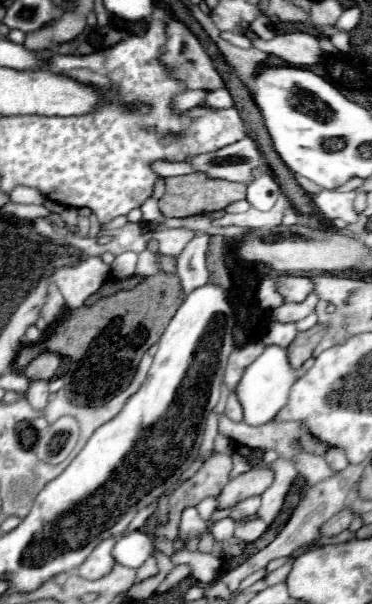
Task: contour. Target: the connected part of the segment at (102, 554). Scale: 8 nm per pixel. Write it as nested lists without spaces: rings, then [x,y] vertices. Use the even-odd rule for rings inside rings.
[[[117,538],[103,540],[103,544],[99,544],[99,548],[95,548],[95,552],[91,552],[91,556],[77,568],[77,574],[87,580],[97,580],[111,572],[111,568],[115,566],[115,558],[111,554],[115,542]]]

